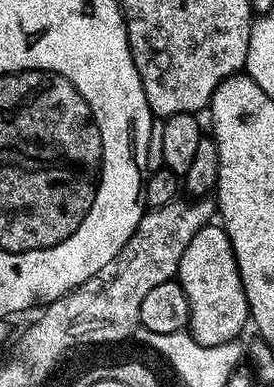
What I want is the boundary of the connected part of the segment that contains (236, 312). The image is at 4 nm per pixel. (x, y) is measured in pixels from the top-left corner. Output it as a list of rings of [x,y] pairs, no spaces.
[[[211,223],[192,235],[192,243],[188,243],[180,259],[176,279],[184,287],[184,295],[188,295],[188,333],[196,343],[204,347],[216,347],[220,343],[237,341],[243,336],[242,328],[250,321],[250,308],[232,243],[221,224]]]

